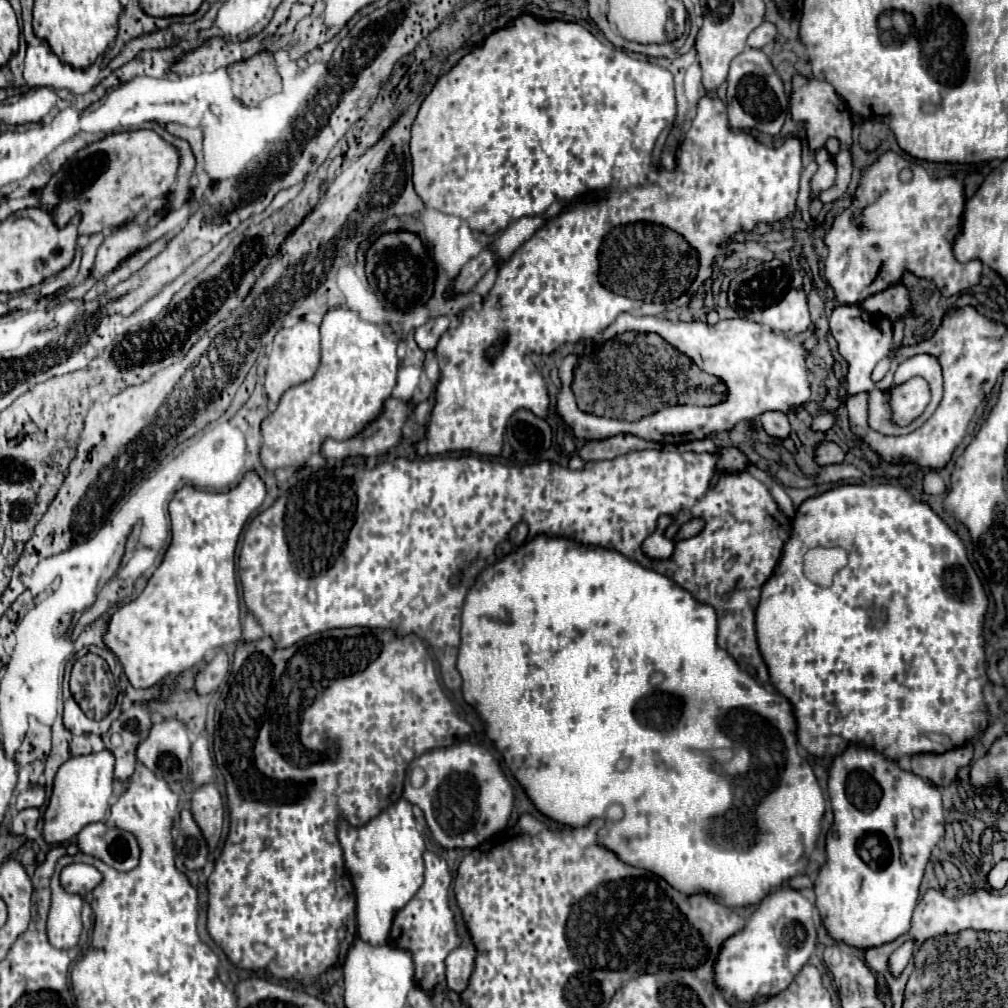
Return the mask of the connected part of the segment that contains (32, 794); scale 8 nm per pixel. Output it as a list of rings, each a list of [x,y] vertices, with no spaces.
[[[30,786],[26,790],[22,790],[16,796],[16,810],[26,810],[26,808],[40,808],[46,800],[46,790],[44,786]]]

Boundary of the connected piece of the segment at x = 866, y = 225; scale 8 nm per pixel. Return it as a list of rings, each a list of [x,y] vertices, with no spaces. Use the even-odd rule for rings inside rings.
[[[886,152],[876,164],[872,164],[864,178],[860,188],[872,188],[872,198],[870,202],[856,202],[852,208],[848,208],[842,216],[838,216],[838,226],[834,222],[834,230],[826,234],[826,244],[828,244],[828,258],[825,261],[824,277],[832,290],[836,292],[836,300],[840,304],[858,304],[866,300],[868,296],[874,294],[874,284],[876,292],[882,292],[884,288],[900,282],[904,270],[914,272],[916,276],[930,278],[936,282],[938,290],[942,296],[954,296],[970,286],[980,284],[982,278],[982,262],[972,262],[972,264],[960,264],[954,258],[954,240],[956,240],[956,212],[958,212],[958,232],[962,224],[962,212],[964,212],[964,186],[956,178],[942,178],[934,180],[928,176],[928,172],[914,162],[914,158],[904,158],[896,152]],[[902,168],[912,168],[914,178],[910,184],[900,182],[898,174]]]

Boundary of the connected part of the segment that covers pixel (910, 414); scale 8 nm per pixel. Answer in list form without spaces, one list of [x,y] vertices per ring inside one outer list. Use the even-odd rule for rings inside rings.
[[[912,378],[908,384],[902,384],[892,392],[892,410],[896,416],[896,424],[908,424],[926,408],[930,400],[930,390],[926,380]]]

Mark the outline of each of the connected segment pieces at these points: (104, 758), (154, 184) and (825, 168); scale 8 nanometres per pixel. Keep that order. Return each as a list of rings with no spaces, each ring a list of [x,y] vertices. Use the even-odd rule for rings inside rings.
[[[102,750],[88,756],[74,756],[68,764],[60,766],[54,778],[54,790],[44,812],[44,838],[46,842],[70,842],[76,834],[92,822],[100,822],[106,816],[108,800],[112,796],[114,780],[114,754]]]
[[[134,130],[134,132],[110,134],[104,140],[88,144],[84,150],[80,150],[76,156],[72,156],[60,168],[60,172],[54,174],[52,180],[42,188],[40,202],[42,202],[44,210],[52,212],[58,226],[68,224],[68,220],[74,214],[82,214],[82,222],[78,228],[80,234],[94,234],[106,226],[112,228],[112,224],[122,224],[130,214],[140,212],[152,198],[166,194],[176,180],[178,166],[180,166],[178,148],[168,144],[154,130]]]
[[[824,148],[818,150],[816,162],[818,162],[818,170],[816,170],[816,176],[814,176],[812,196],[818,196],[820,192],[828,190],[828,188],[834,184],[834,180],[836,180],[836,166],[834,166],[834,160],[832,160],[832,166],[830,166],[830,154],[828,154]]]

